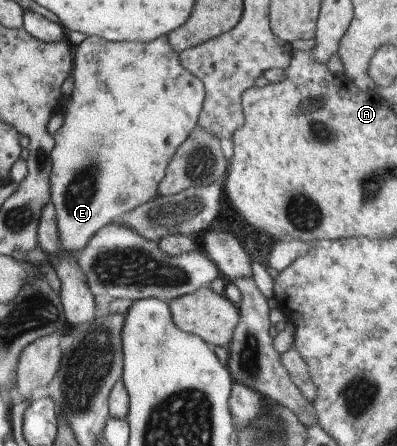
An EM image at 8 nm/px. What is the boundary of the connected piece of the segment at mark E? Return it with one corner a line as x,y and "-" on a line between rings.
163,35
150,43
110,41
87,36
75,47
75,88
63,125
55,132
50,178
51,202
57,209
60,243
65,253
84,249
109,223
121,222
136,208
159,196
159,187
178,152
197,128
206,102
206,84
191,74

